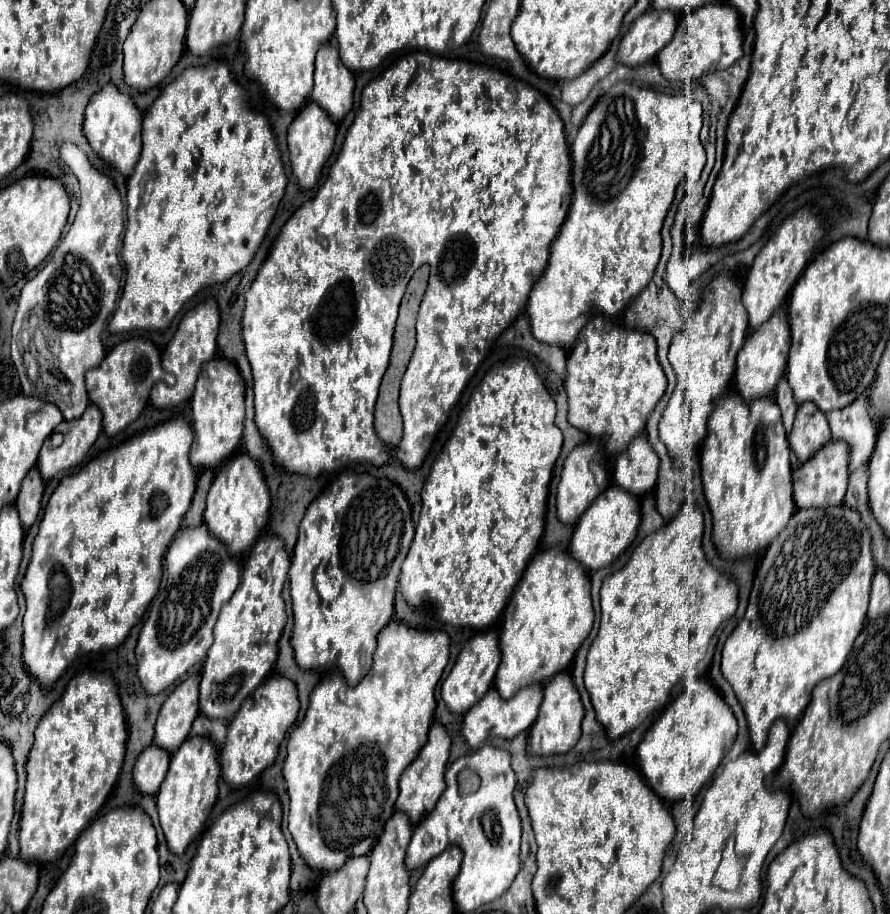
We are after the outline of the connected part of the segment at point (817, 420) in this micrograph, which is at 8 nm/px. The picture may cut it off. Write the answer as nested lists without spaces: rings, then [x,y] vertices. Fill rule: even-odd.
[[[805,402],[797,408],[795,424],[789,434],[789,446],[797,454],[801,462],[809,460],[825,442],[831,440],[829,424],[825,414],[813,406],[813,402]]]

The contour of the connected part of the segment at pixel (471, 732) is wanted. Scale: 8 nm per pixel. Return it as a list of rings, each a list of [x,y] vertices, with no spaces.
[[[531,684],[521,688],[513,698],[503,700],[497,692],[497,688],[491,688],[485,698],[481,698],[481,702],[477,702],[465,716],[463,716],[463,736],[467,740],[467,744],[471,748],[479,748],[481,742],[485,740],[485,736],[495,734],[501,738],[515,738],[521,732],[527,732],[533,722],[537,720],[539,714],[539,706],[543,700],[543,688],[541,684]]]

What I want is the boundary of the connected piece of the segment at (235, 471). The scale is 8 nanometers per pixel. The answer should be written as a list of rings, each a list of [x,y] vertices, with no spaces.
[[[239,454],[217,470],[213,486],[207,496],[207,508],[203,516],[205,524],[209,526],[209,532],[227,544],[229,554],[237,556],[249,550],[257,536],[261,534],[261,530],[265,528],[269,520],[269,506],[271,498],[261,464],[249,454]]]

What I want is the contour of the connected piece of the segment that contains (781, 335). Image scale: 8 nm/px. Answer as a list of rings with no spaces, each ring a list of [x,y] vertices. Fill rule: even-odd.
[[[781,308],[775,310],[775,314],[763,322],[757,330],[749,334],[745,340],[739,356],[737,356],[737,368],[735,368],[735,384],[739,394],[749,400],[749,398],[761,398],[761,396],[771,396],[777,380],[785,372],[787,364],[787,354],[791,346],[791,328],[789,328],[789,314]]]

